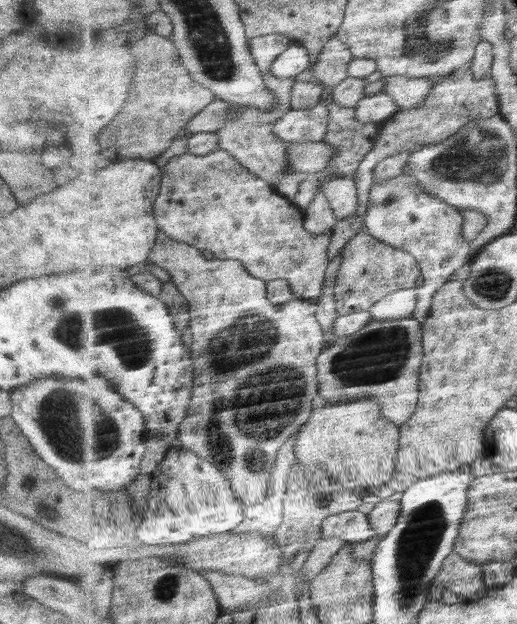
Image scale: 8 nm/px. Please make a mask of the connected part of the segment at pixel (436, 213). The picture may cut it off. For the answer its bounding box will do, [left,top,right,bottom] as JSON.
[364,174,474,323]

